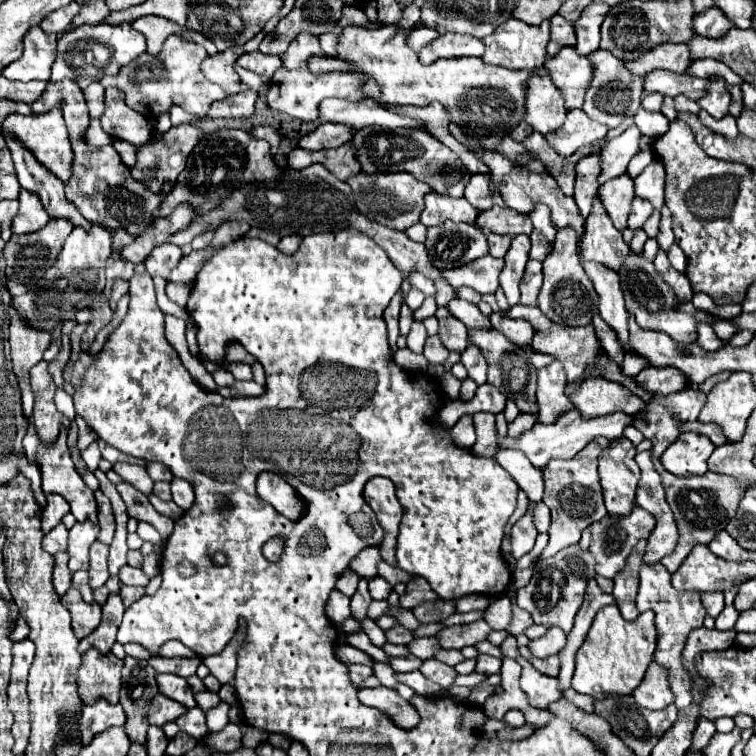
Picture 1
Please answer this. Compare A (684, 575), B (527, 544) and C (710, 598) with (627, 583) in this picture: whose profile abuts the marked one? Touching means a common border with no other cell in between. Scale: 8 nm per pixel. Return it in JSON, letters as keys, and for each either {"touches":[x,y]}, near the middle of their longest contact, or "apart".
{"A":"apart","B":"apart","C":"apart"}

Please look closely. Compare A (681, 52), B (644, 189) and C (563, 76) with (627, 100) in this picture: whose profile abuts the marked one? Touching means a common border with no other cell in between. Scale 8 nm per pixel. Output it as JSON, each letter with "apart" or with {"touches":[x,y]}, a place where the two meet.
{"A":{"touches":[632,72]},"B":"apart","C":{"touches":[590,81]}}

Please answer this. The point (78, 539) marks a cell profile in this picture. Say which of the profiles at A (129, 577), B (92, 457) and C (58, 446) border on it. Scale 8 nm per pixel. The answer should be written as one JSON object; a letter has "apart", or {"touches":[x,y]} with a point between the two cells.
{"A":"apart","B":"apart","C":{"touches":[87,520]}}

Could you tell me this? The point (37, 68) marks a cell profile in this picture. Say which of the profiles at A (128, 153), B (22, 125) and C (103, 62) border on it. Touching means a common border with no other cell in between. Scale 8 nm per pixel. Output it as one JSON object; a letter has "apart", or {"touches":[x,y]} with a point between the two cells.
{"A":"apart","B":"apart","C":{"touches":[53,58]}}

